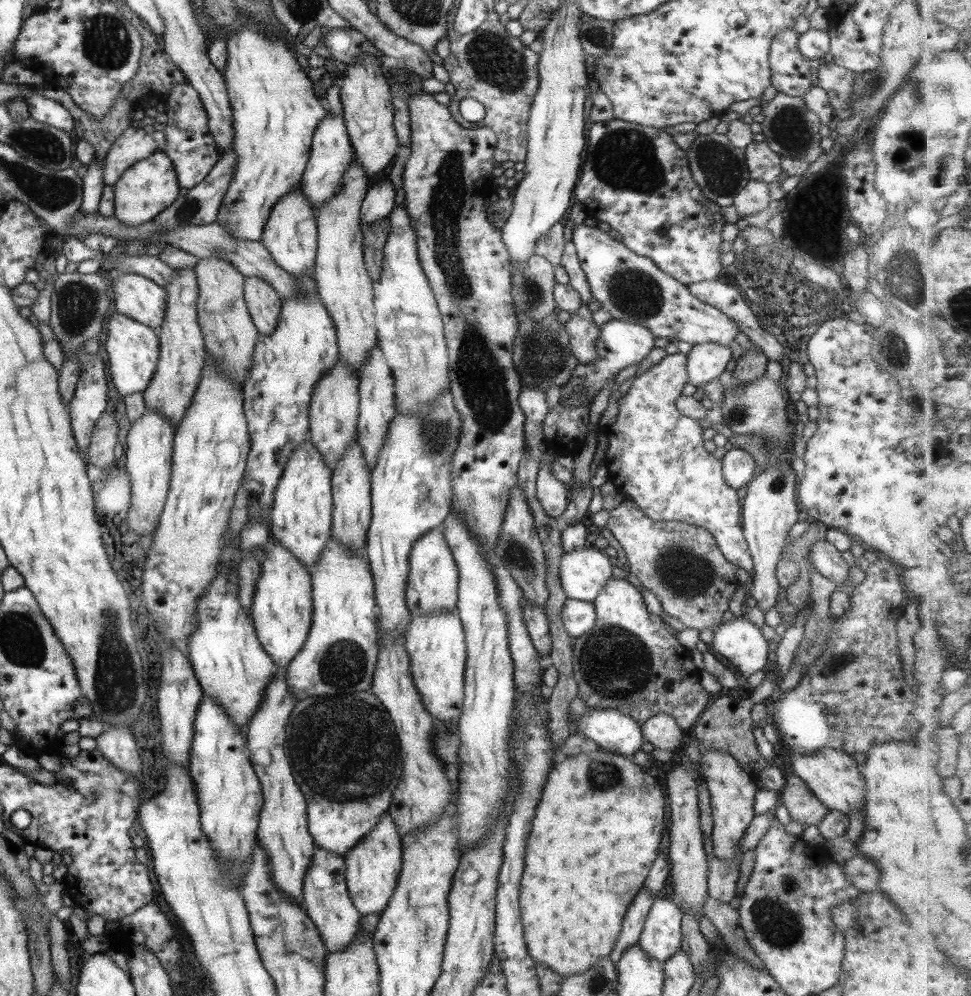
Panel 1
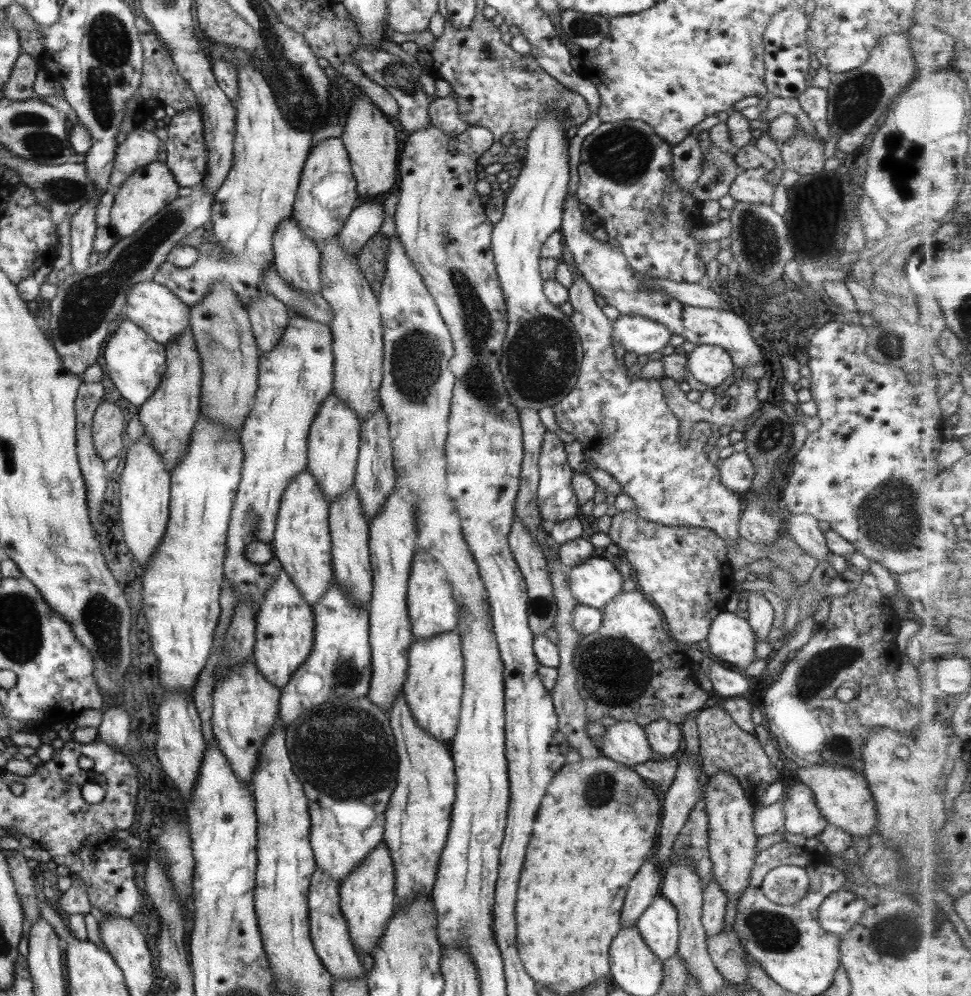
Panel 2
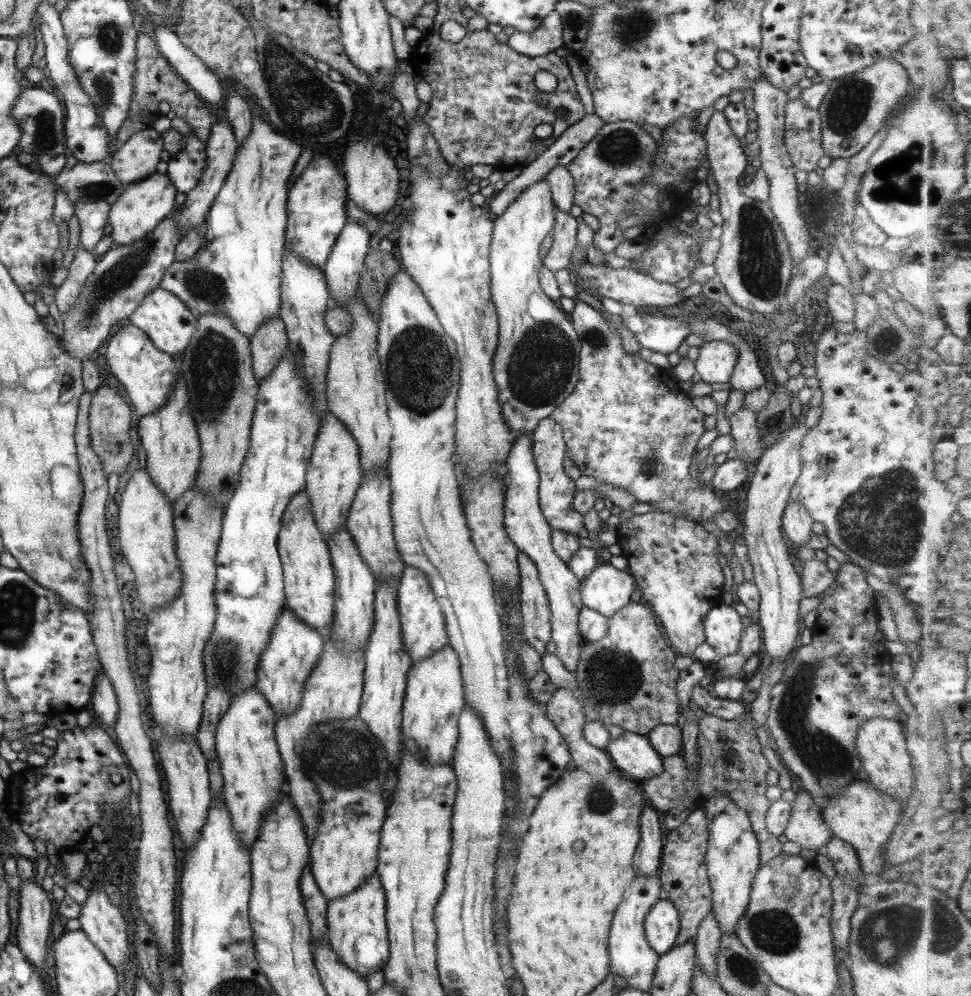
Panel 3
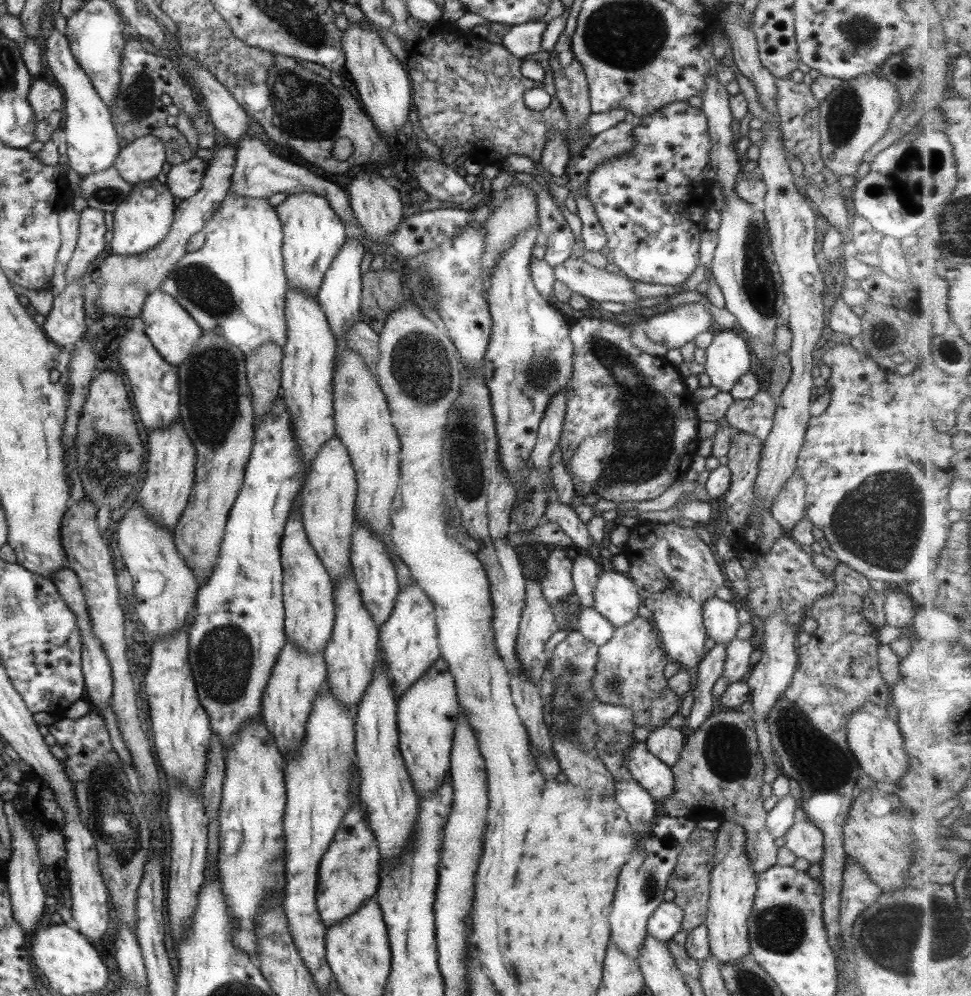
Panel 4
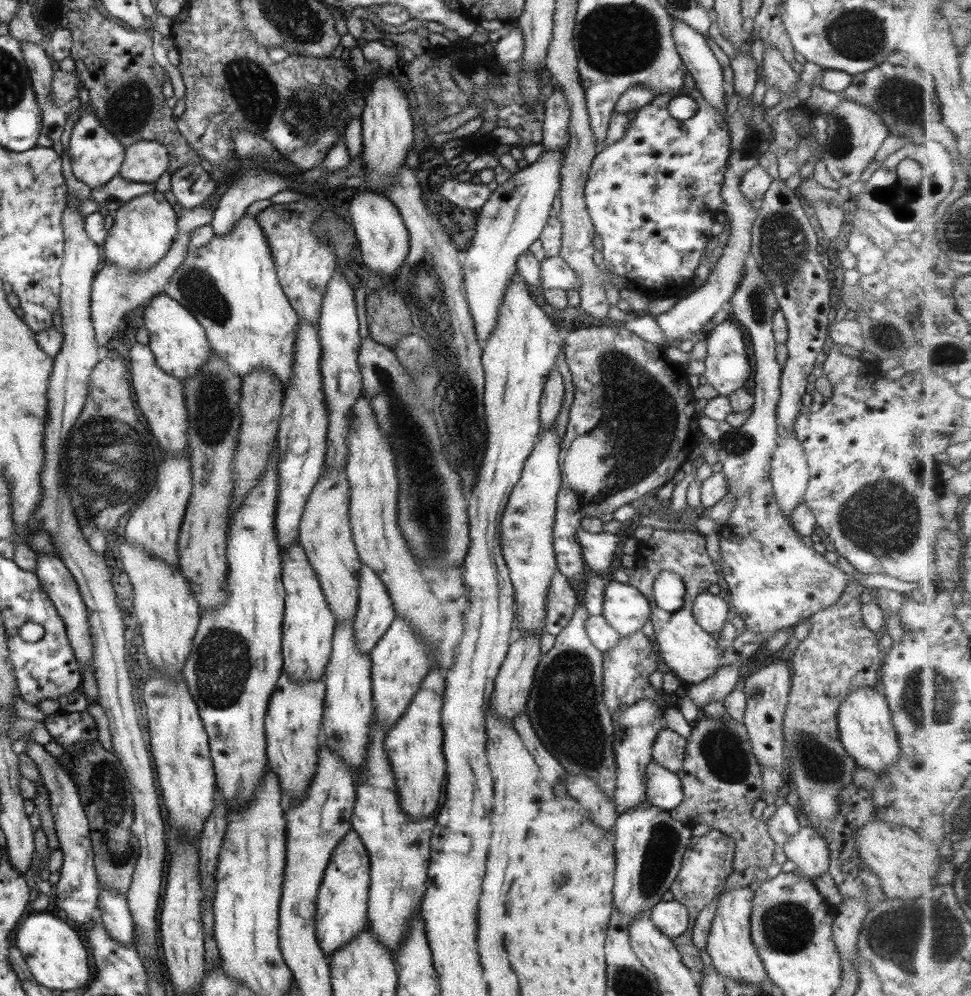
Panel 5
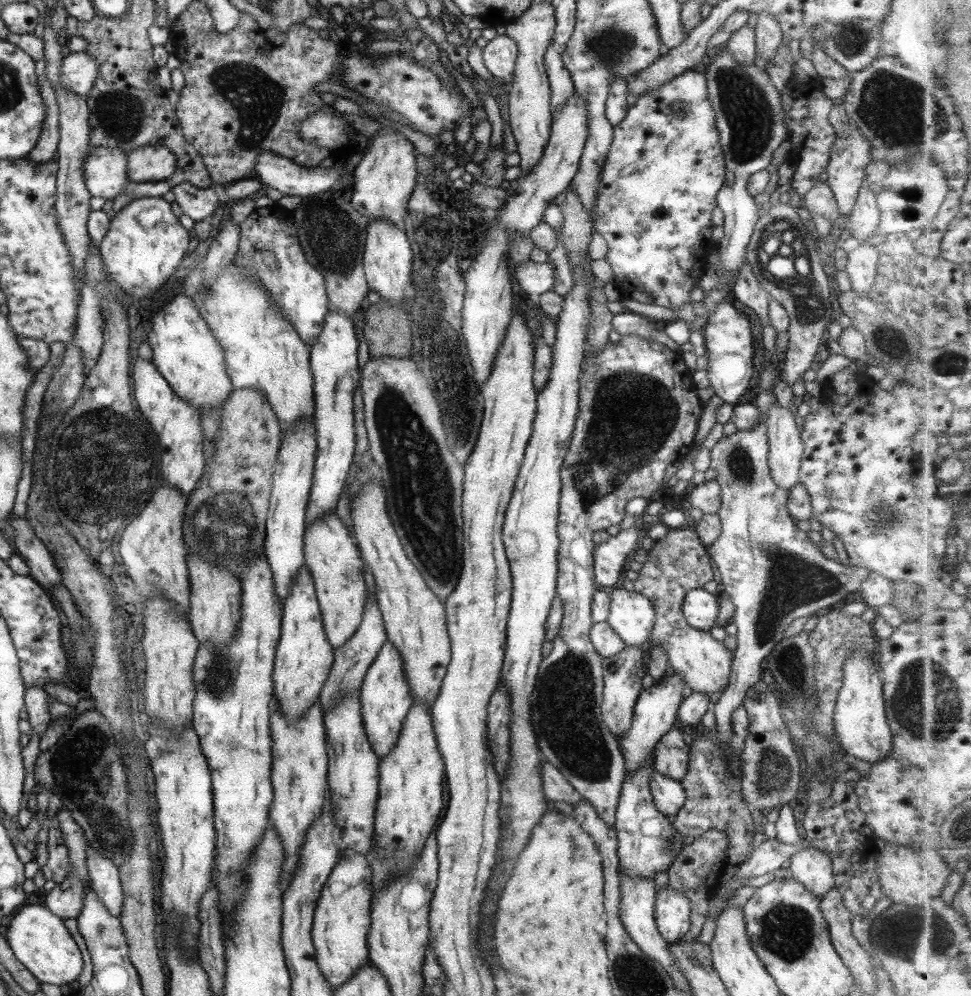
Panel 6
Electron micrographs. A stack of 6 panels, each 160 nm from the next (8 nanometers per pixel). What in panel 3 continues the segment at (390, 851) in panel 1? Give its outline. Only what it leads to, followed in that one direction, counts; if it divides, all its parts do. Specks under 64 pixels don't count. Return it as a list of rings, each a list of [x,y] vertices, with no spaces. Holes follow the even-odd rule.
[[[376,872],[369,880],[365,880],[359,889],[333,899],[326,908],[326,939],[330,949],[337,955],[339,963],[359,975],[367,978],[369,975],[382,971],[388,960],[388,940],[385,924],[385,894]]]

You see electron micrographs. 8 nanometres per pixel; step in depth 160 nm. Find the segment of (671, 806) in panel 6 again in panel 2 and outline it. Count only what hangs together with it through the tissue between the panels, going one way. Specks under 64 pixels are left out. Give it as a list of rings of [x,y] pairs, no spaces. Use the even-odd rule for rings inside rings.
[[[616,721],[610,727],[604,727],[597,745],[600,755],[631,769],[651,758],[652,750],[644,727],[634,722]]]

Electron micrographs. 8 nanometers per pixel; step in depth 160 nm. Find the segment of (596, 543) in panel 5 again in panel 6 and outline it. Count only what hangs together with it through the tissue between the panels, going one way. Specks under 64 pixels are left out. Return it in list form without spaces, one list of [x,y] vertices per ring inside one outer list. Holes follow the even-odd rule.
[[[633,524],[620,529],[603,544],[595,544],[593,551],[593,576],[597,586],[612,589],[616,586],[623,572],[627,554],[639,547],[639,531]]]

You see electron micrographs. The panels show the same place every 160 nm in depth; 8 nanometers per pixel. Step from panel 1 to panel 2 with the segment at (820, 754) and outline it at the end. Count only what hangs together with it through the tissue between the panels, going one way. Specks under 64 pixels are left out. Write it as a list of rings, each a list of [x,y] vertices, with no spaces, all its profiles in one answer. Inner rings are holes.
[[[813,764],[797,769],[797,776],[801,783],[811,789],[815,806],[826,820],[827,825],[843,830],[853,839],[870,839],[877,836],[875,827],[878,816],[875,801],[871,796],[866,780],[861,773],[853,771],[848,766],[831,766],[831,764]]]

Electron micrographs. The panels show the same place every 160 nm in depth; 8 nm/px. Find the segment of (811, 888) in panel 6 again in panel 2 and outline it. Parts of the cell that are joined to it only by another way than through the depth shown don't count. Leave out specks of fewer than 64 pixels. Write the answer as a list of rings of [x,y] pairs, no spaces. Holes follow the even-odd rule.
[[[795,783],[786,792],[783,807],[784,832],[797,836],[817,838],[819,832],[827,827],[826,820],[815,806],[810,788],[803,783]]]

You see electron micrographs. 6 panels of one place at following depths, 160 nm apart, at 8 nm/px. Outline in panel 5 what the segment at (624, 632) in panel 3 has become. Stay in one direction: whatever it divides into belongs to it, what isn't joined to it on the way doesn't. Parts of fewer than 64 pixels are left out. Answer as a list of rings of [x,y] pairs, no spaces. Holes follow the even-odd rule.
[[[641,631],[620,638],[611,650],[603,652],[602,701],[610,714],[614,714],[618,710],[625,710],[625,708],[640,700],[655,701],[665,710],[665,702],[661,696],[663,690],[655,690],[651,687],[647,678],[654,670],[662,667],[652,639],[647,639]]]

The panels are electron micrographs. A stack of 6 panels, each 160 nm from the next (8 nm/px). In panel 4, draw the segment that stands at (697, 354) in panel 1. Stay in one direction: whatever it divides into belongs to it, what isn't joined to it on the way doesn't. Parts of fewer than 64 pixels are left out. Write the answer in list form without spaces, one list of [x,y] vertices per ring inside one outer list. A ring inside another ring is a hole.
[[[716,329],[713,340],[705,350],[703,377],[718,392],[730,393],[733,385],[749,371],[749,345],[730,329]]]

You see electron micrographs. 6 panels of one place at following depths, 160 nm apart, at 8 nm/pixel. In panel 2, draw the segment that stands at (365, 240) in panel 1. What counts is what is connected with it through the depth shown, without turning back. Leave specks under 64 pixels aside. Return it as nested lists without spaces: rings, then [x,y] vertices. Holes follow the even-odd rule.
[[[377,231],[362,246],[356,258],[358,269],[376,297],[380,293],[382,280],[384,279],[387,252],[388,239],[383,233]]]

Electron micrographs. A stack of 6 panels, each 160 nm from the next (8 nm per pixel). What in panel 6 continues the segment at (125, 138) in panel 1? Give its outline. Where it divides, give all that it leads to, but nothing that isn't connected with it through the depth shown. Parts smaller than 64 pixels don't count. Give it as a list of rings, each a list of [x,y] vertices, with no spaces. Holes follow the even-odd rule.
[[[161,145],[141,146],[126,154],[126,173],[130,182],[165,181],[175,172],[175,156]]]

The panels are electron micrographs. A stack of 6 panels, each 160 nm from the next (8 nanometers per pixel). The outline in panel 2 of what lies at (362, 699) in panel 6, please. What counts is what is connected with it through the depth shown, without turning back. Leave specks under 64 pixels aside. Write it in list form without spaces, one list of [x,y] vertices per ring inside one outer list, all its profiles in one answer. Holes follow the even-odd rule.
[[[422,552],[414,553],[410,562],[406,588],[406,609],[414,640],[427,640],[456,629],[457,610],[451,598],[451,589],[445,571]]]

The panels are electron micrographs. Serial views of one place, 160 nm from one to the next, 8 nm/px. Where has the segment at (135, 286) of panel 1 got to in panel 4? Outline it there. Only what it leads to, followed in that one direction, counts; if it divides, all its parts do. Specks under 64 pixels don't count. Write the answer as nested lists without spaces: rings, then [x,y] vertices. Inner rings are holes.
[[[159,290],[146,295],[138,316],[143,322],[143,332],[165,363],[178,368],[202,335],[197,323],[169,296]]]

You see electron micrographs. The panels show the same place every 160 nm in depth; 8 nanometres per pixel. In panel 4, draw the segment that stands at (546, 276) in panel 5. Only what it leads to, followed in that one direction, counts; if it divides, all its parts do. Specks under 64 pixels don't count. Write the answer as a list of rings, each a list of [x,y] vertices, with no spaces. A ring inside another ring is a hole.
[[[567,257],[557,266],[552,267],[554,280],[562,282],[572,293],[584,296],[591,303],[616,302],[621,304],[632,304],[639,297],[631,289],[631,281],[622,273],[611,273],[605,269],[596,268],[577,257]]]

